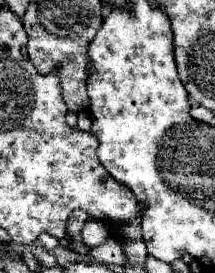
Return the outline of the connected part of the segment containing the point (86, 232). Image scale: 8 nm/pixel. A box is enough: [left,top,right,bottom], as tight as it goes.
[83,221,109,247]

